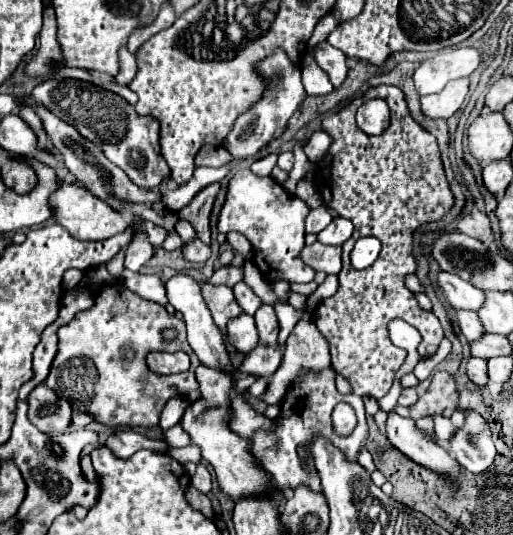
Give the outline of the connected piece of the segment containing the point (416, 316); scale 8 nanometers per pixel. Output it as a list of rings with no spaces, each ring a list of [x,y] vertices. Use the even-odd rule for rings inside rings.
[[[396,86],[370,88],[338,114],[326,116],[324,130],[332,134],[334,142],[326,158],[316,164],[314,184],[318,186],[324,204],[354,224],[354,234],[342,246],[338,292],[318,304],[314,320],[330,344],[332,368],[350,380],[354,394],[362,398],[382,398],[388,394],[398,368],[406,360],[406,350],[394,346],[388,338],[390,320],[402,318],[422,334],[418,354],[434,354],[444,338],[438,318],[418,306],[418,300],[404,286],[404,280],[418,270],[418,262],[412,254],[414,230],[422,224],[442,220],[454,206],[454,194],[444,174],[436,138],[414,122],[404,94]],[[372,98],[386,100],[392,112],[390,126],[380,136],[364,134],[354,120],[356,110]],[[362,236],[378,238],[382,242],[382,252],[370,268],[354,270],[350,252]]]

